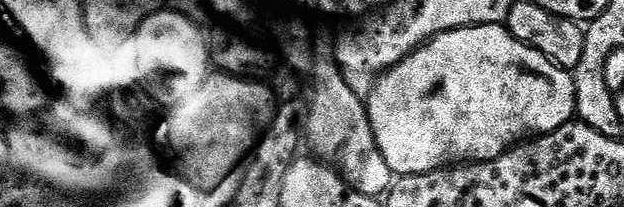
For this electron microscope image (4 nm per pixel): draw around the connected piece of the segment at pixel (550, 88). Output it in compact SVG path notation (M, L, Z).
M504 25L495 26L464 26L458 30L448 30L446 34L438 34L429 39L425 45L420 46L414 54L408 54L398 66L393 66L385 71L377 80L372 94L367 98L367 109L371 128L375 132L375 140L383 152L383 158L393 169L394 175L408 176L411 174L430 174L433 170L452 168L458 164L472 164L475 162L490 162L501 154L505 154L514 146L532 140L542 134L555 132L559 127L574 121L577 112L575 100L575 84L573 75L562 66L556 66L547 56L543 56L535 48L515 40L513 33Z

